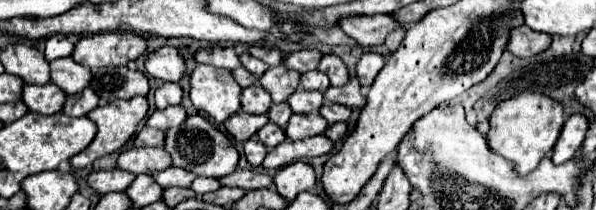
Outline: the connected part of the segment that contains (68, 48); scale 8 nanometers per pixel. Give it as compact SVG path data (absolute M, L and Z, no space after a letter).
M57 33L45 41L45 57L49 61L61 59L61 57L71 57L73 49L75 49L75 39L71 39L69 35L63 35L63 33Z

